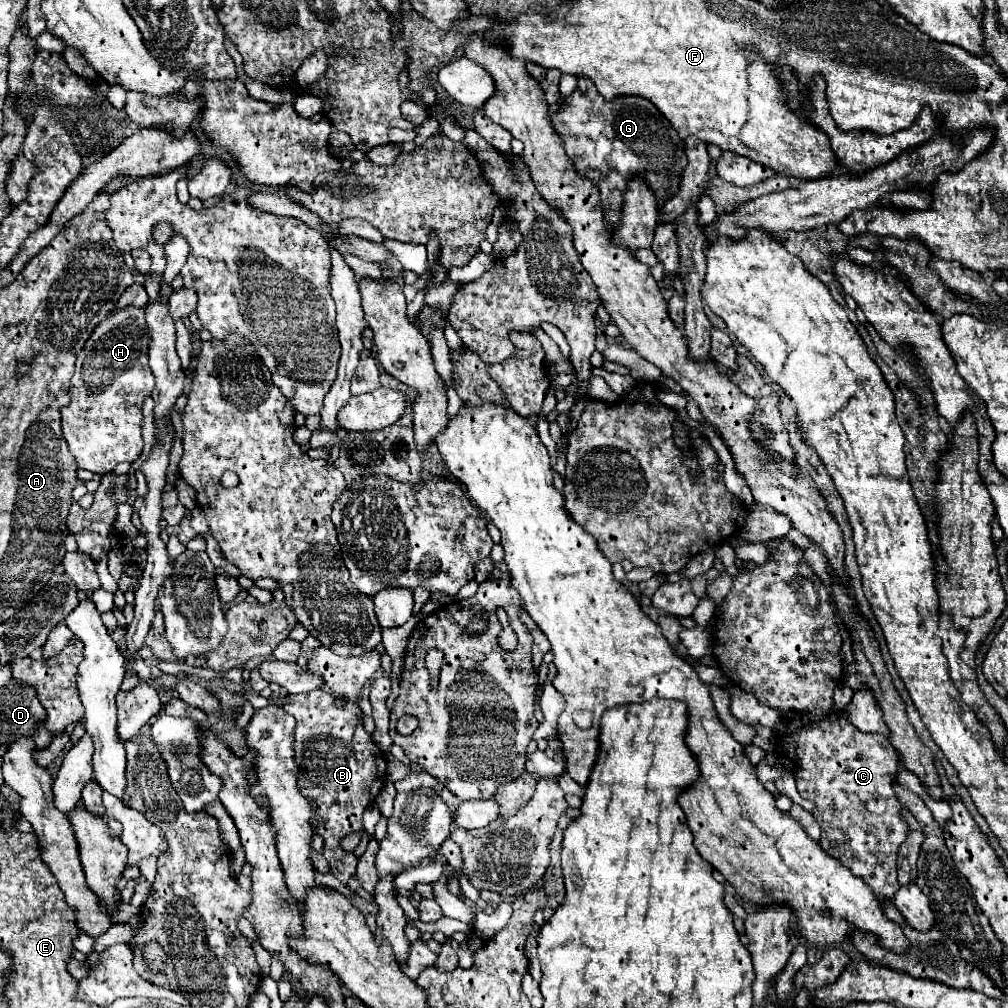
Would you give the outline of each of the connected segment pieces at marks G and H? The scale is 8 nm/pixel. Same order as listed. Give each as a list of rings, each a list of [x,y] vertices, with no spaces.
[[[577,77],[575,91],[565,97],[563,109],[553,113],[551,121],[563,139],[565,153],[573,167],[583,171],[587,179],[595,179],[601,197],[605,197],[605,219],[611,231],[619,225],[621,201],[629,177],[645,175],[657,201],[665,201],[677,193],[683,169],[687,167],[685,143],[651,101],[635,95],[621,95],[613,101],[605,101],[589,77]]]
[[[121,309],[97,325],[79,353],[71,381],[71,403],[61,409],[63,437],[79,469],[95,475],[113,471],[117,463],[137,461],[143,449],[141,405],[153,391],[145,337],[145,309]]]

